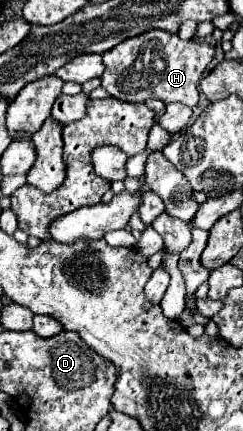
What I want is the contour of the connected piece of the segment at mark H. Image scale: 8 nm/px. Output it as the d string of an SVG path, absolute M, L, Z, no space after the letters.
M162 29L146 31L138 37L130 37L106 51L104 55L106 71L100 77L102 87L116 99L130 103L144 103L146 99L160 99L168 103L184 103L188 107L196 107L198 83L206 65L214 57L214 49L204 41L184 41L174 33L166 33Z

